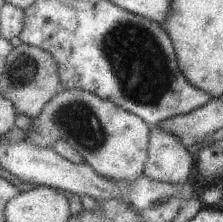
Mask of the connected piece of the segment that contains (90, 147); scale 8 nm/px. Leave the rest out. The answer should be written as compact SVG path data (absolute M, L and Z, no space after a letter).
M61 89L43 105L37 116L30 118L27 130L24 130L24 141L36 148L51 149L53 142L63 139L72 146L85 164L92 168L94 173L101 175L104 179L113 179L120 183L130 183L142 172L146 161L146 146L150 128L138 116L124 111L108 100L100 99L98 96L79 89Z

